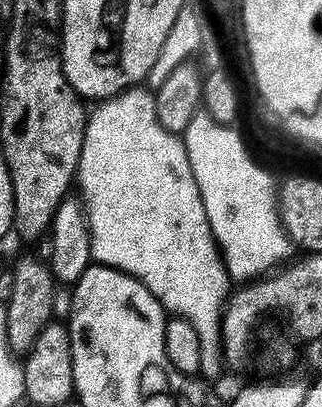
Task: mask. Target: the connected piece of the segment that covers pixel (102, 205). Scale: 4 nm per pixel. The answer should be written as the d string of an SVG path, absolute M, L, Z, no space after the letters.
M142 90L123 91L113 99L99 102L95 106L98 108L89 112L86 121L76 191L79 191L77 194L86 212L86 224L90 226L90 253L95 264L115 267L117 271L139 279L148 293L156 297L163 311L184 321L192 321L196 334L200 336L201 374L214 381L224 368L222 310L230 298L232 280L208 225L208 213L196 177L192 177L185 142L175 132L160 125L154 95L149 90Z

